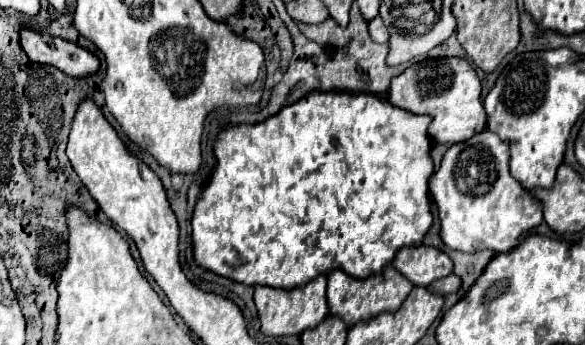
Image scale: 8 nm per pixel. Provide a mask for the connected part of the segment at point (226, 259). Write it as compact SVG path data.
M310 92L302 100L284 106L278 114L266 118L260 124L242 124L236 128L228 128L218 136L214 144L216 152L216 168L208 186L204 188L200 200L196 202L192 216L192 248L196 262L220 276L242 284L262 284L272 288L298 288L306 282L314 280L318 274L330 274L330 270L346 270L346 274L354 278L368 278L370 274L378 274L384 266L392 264L396 252L404 246L422 246L426 232L432 226L432 210L430 210L430 194L428 180L434 172L434 162L430 158L430 136L428 136L430 118L410 114L402 108L390 106L388 100L378 98L374 94L362 92Z

